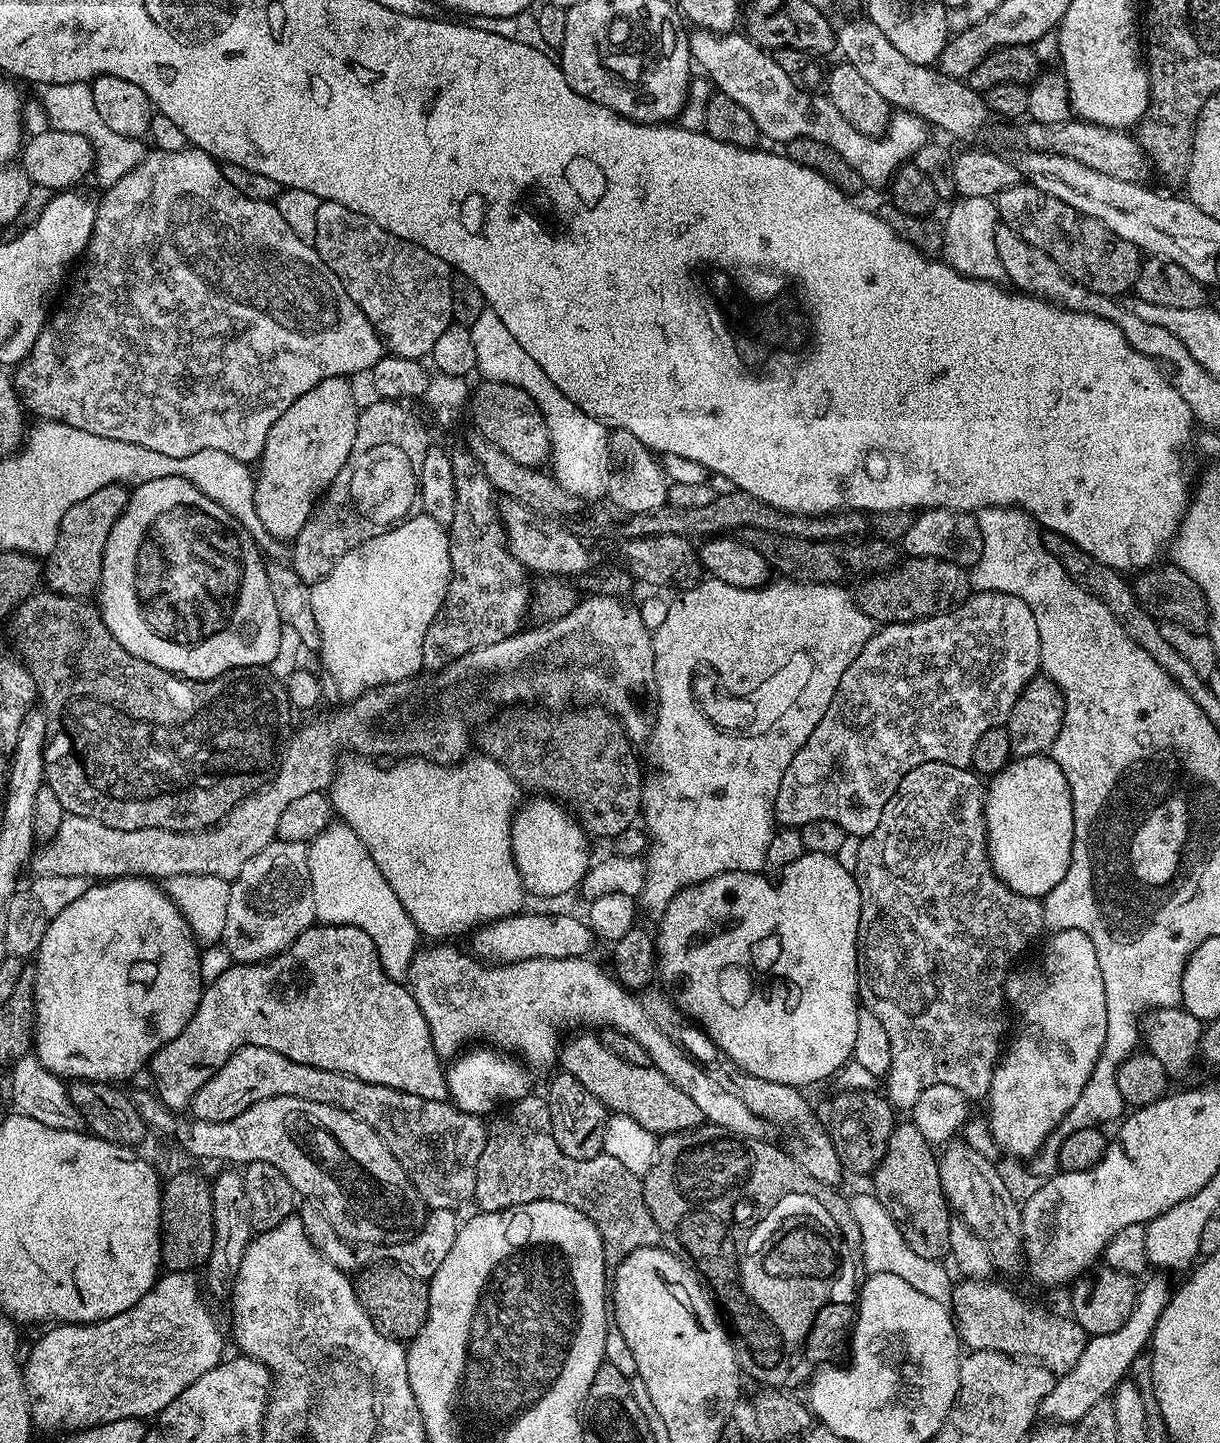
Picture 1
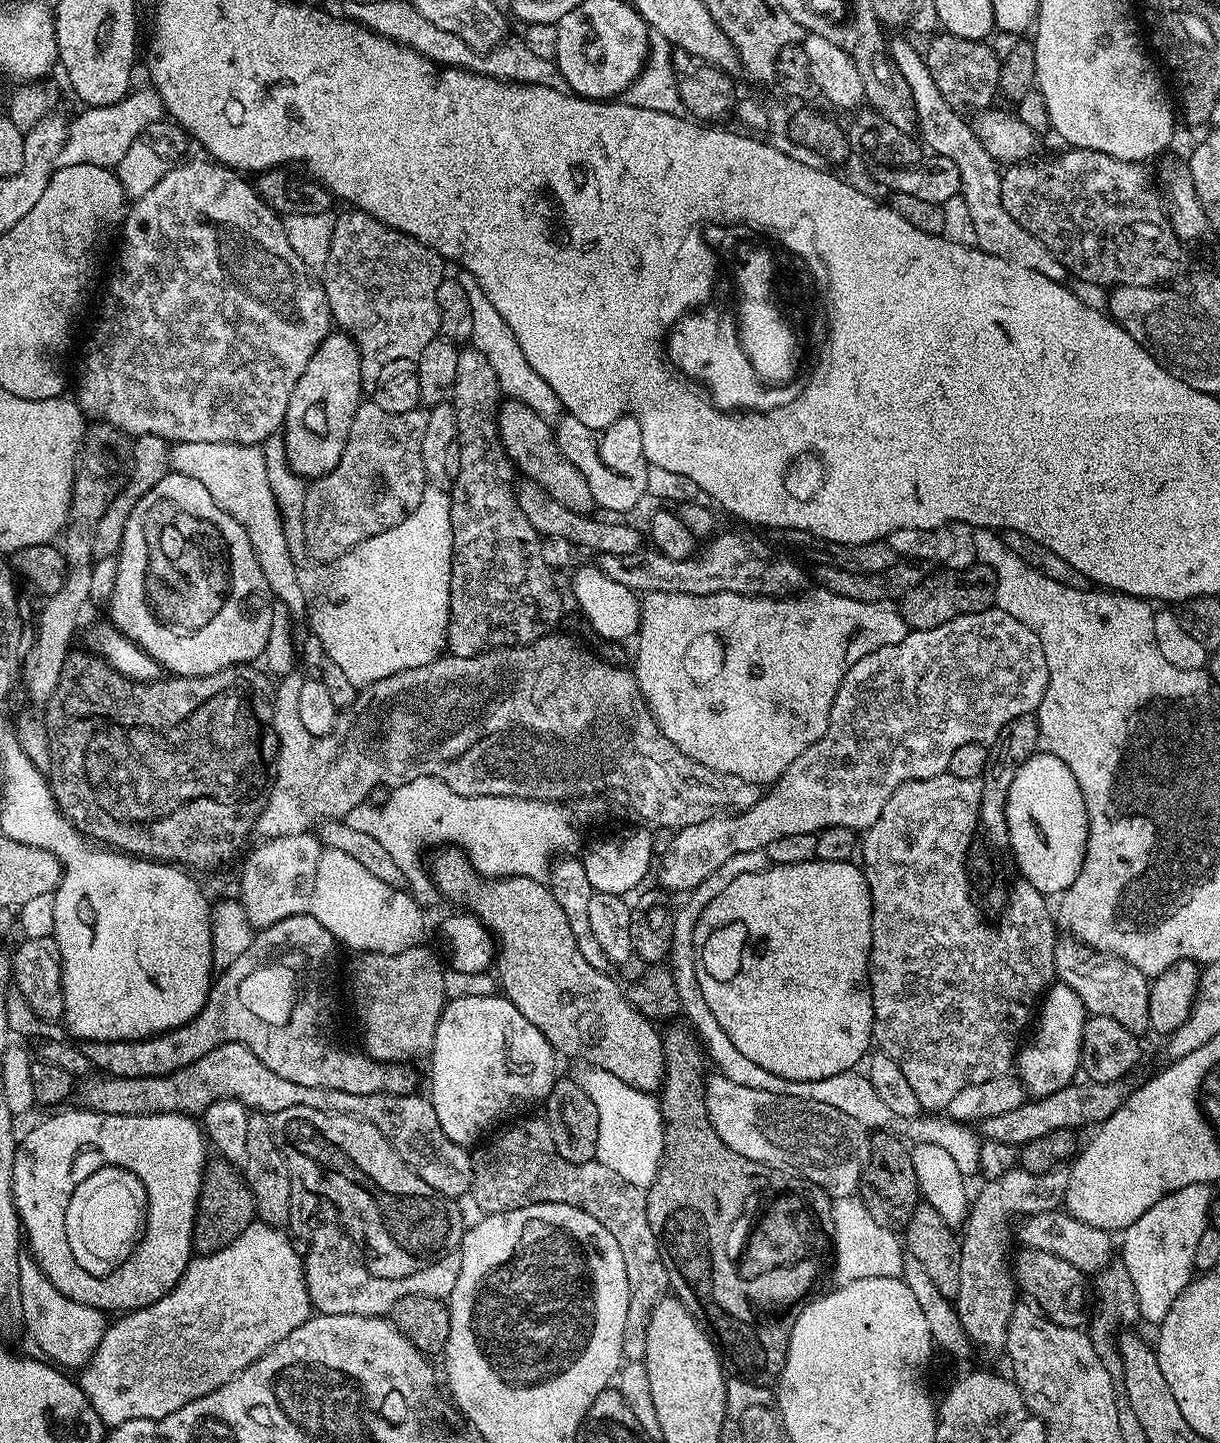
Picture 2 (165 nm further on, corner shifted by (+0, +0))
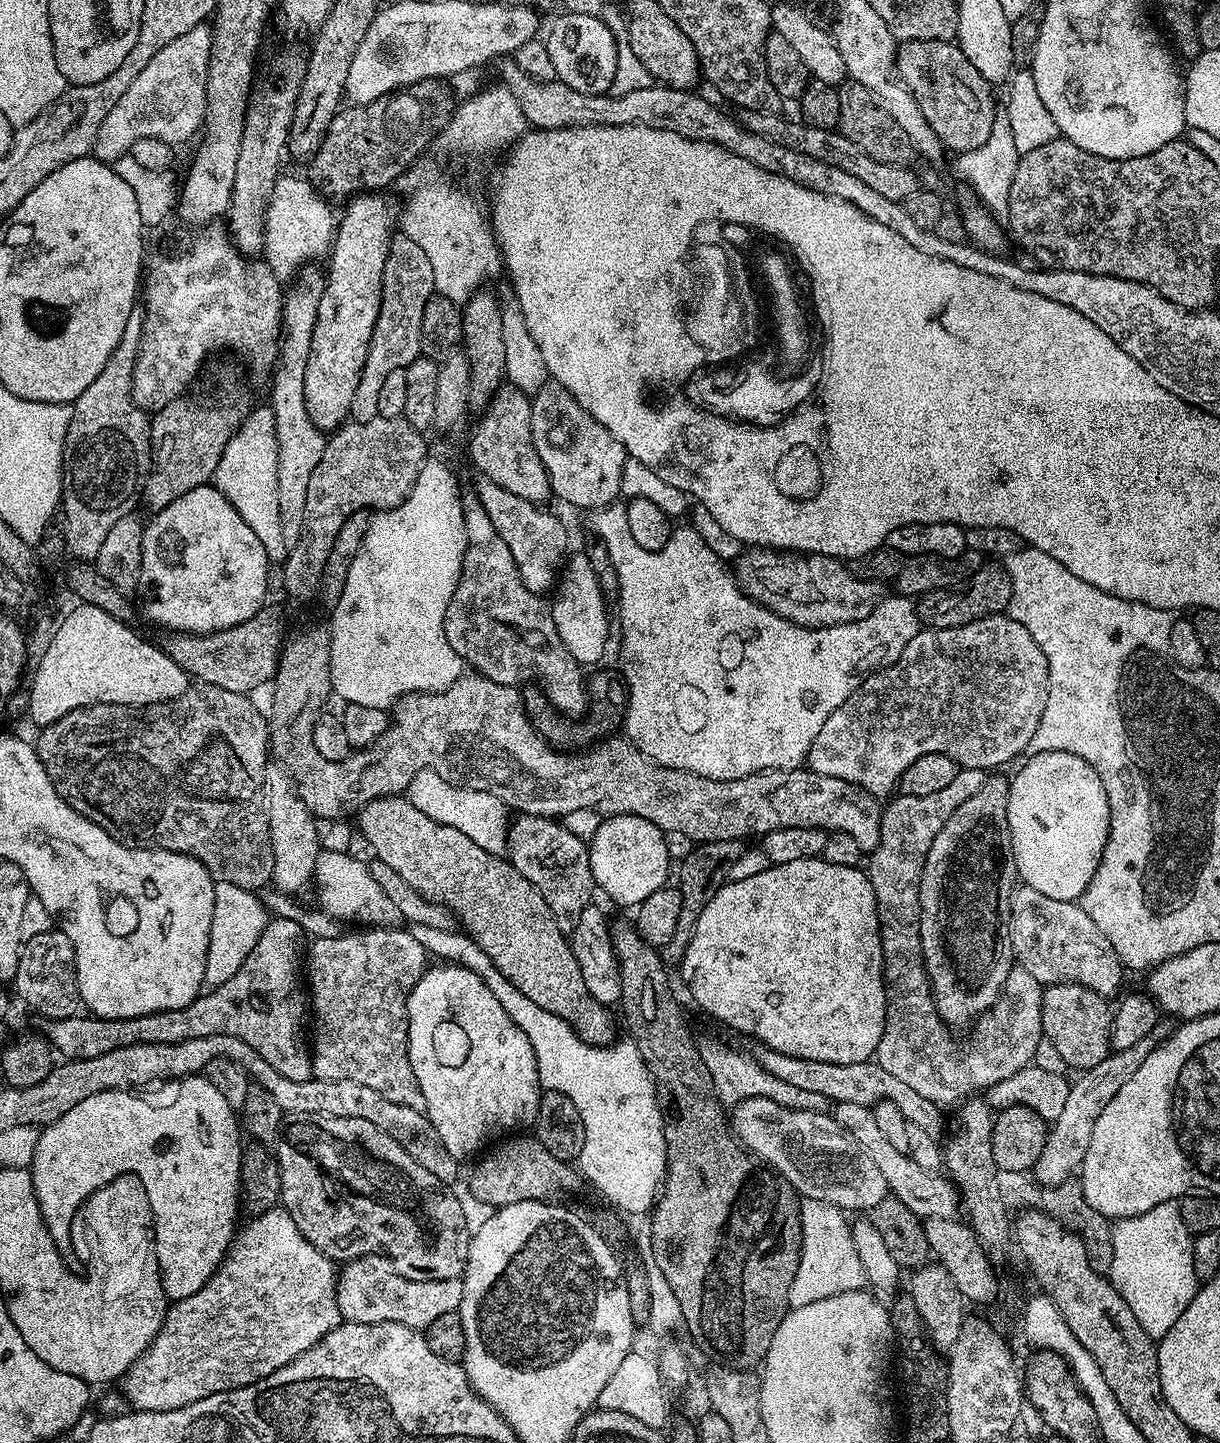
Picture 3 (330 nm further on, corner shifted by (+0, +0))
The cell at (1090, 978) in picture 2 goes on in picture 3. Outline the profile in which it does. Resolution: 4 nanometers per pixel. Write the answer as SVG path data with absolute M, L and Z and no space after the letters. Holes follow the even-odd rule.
M1020 886L1012 894L1012 913L1010 914L1010 942L1015 963L1024 968L1038 982L1045 986L1050 984L1081 984L1098 995L1112 998L1124 980L1125 965L1120 962L1120 955L1110 946L1110 938L1098 930L1094 918L1086 914L1079 903L1058 898L1046 898L1046 894L1038 894L1038 890Z

